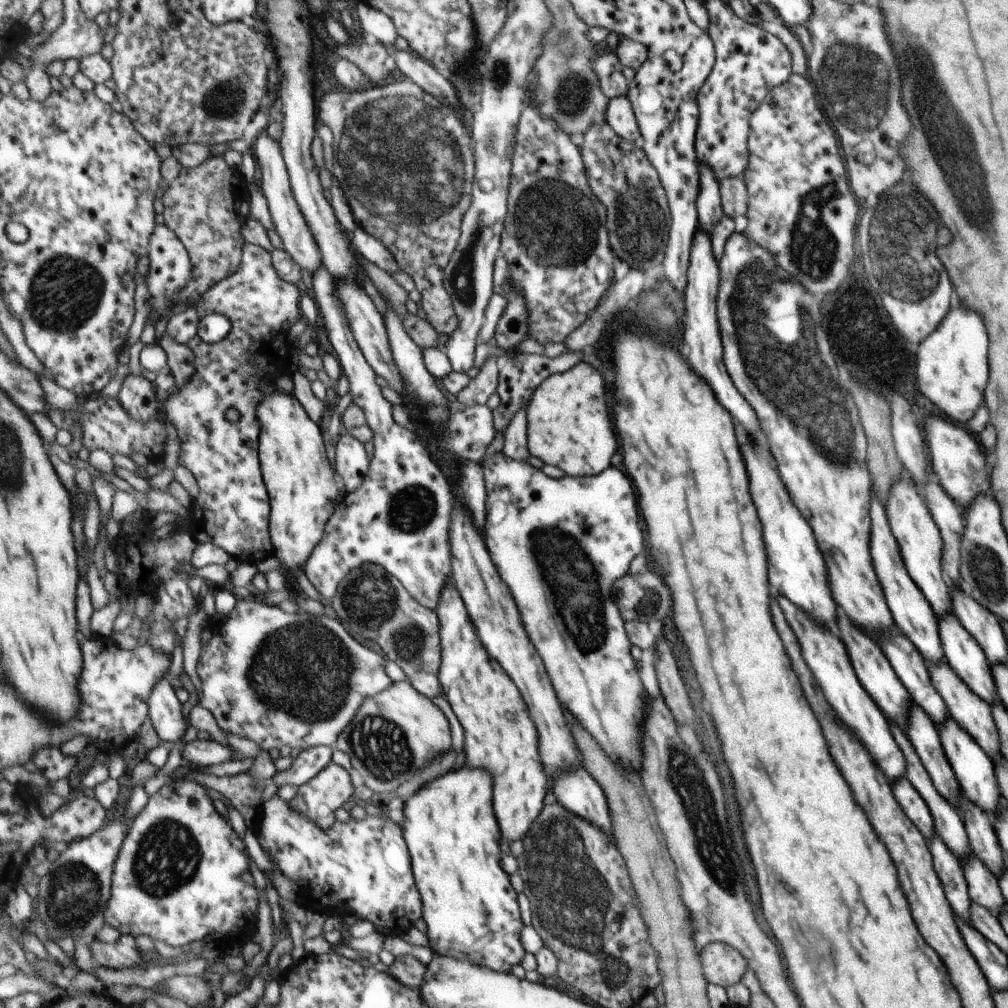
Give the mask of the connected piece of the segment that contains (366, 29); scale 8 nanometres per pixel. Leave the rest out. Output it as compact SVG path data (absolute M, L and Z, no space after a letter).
M359 2L356 8L360 27L366 37L370 36L371 39L382 39L383 42L390 43L398 36L390 16L363 2Z

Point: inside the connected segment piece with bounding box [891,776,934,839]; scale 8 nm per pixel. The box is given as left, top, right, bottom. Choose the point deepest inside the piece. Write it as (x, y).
(911, 802)

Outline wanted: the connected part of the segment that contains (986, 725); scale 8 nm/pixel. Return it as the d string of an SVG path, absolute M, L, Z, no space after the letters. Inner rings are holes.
M945 659L931 663L927 668L929 669L930 680L933 682L934 688L942 695L942 699L946 703L949 716L955 719L956 723L976 740L976 743L987 752L987 756L992 761L995 755L999 755L999 743L990 706L967 688L967 685L955 674L955 671L946 663Z

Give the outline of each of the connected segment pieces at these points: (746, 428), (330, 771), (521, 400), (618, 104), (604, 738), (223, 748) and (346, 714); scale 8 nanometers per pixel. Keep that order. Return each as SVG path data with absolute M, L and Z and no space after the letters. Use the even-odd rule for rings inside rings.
M697 227L697 231L691 238L688 263L687 284L682 296L682 312L684 314L683 342L689 346L687 360L691 360L691 364L695 364L695 368L697 368L699 376L703 376L703 380L707 380L707 384L711 384L711 388L715 388L715 392L719 392L719 400L723 400L723 408L727 408L727 412L731 412L731 416L735 416L735 422L739 422L743 432L749 438L755 438L755 432L759 430L757 418L755 418L753 410L749 408L749 404L733 388L725 366L721 362L723 349L716 319L716 296L719 282L718 260L712 249L710 234L701 227Z
M331 763L307 784L300 785L290 805L320 827L334 831L335 812L355 794L355 778L345 768Z
M581 351L578 353L566 352L555 358L545 357L542 353L535 352L534 354L517 354L508 358L504 367L500 370L500 383L498 393L501 396L501 404L493 411L496 429L499 434L505 434L513 417L523 407L530 404L534 390L537 390L544 380L547 380L555 373L562 373L577 366L583 360Z
M625 94L610 98L604 120L623 140L633 142L641 134L633 108Z
M503 450L490 454L485 458L485 462L481 464L486 476L486 487L489 493L487 501L487 520L484 528L486 533L486 543L490 550L491 558L494 560L495 566L499 569L499 574L506 581L507 586L515 596L518 609L523 616L523 624L527 628L527 634L531 636L531 640L535 640L535 646L539 648L539 654L543 656L545 664L547 664L547 672L551 676L551 682L555 684L555 690L559 692L559 700L563 706L567 706L575 718L589 730L589 732L599 741L603 752L616 765L623 769L633 768L637 774L639 766L642 764L642 744L641 744L641 720L645 716L645 700L647 695L641 680L637 676L635 670L635 662L629 656L629 639L625 631L625 621L621 620L618 608L611 602L611 582L619 576L623 576L629 568L629 562L633 560L635 554L639 554L643 550L643 534L639 530L639 520L637 520L637 508L635 508L635 496L631 490L629 480L617 470L617 468L607 468L607 472L601 472L599 476L582 476L582 477L566 477L555 479L550 478L541 469L531 466L525 460L515 460L505 456Z
M187 738L181 754L184 762L197 763L203 767L220 765L234 758L234 750L228 744L220 743L213 738Z
M256 596L238 598L226 621L212 628L213 636L203 647L199 666L201 677L200 704L211 710L219 726L226 732L260 744L262 751L253 760L253 768L245 772L256 781L273 778L278 771L267 754L271 748L300 748L327 745L335 747L339 737L353 722L357 710L367 696L377 696L393 682L385 672L385 656L357 642L339 620L297 610L287 613L275 605L259 602Z

